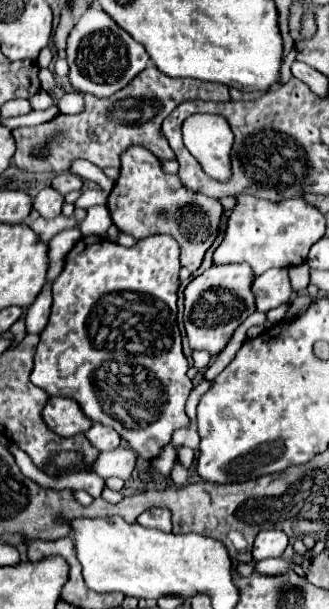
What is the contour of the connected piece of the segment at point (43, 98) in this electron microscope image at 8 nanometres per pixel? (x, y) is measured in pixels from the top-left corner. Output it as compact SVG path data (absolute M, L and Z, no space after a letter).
M39 90L33 98L29 98L29 102L35 110L47 110L47 108L53 106L53 98L45 90Z

